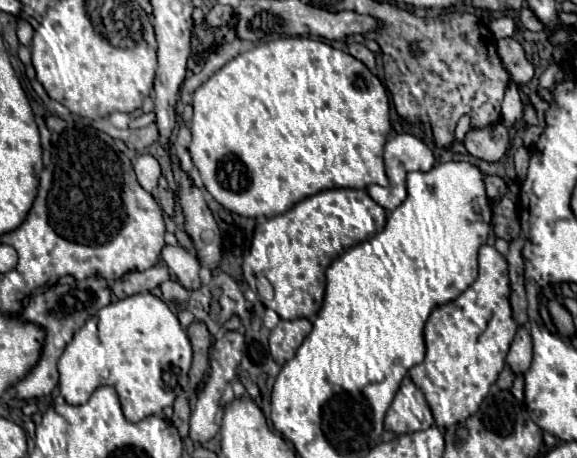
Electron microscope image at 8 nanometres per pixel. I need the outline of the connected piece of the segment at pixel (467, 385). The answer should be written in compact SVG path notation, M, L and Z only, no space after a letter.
M482 245L478 261L480 273L472 287L454 301L432 311L424 327L426 357L409 370L412 381L426 395L440 429L462 423L478 411L482 399L488 395L504 367L510 343L518 329L508 301L510 285L506 259L492 245Z

